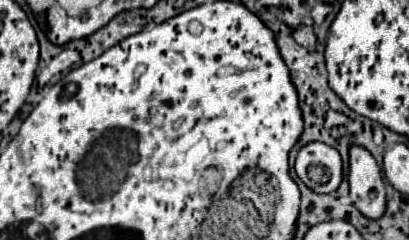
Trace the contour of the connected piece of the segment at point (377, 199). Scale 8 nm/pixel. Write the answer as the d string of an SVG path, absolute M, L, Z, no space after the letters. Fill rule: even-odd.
M361 146L349 150L349 188L353 206L369 220L381 218L385 214L385 186L381 170L375 158Z

